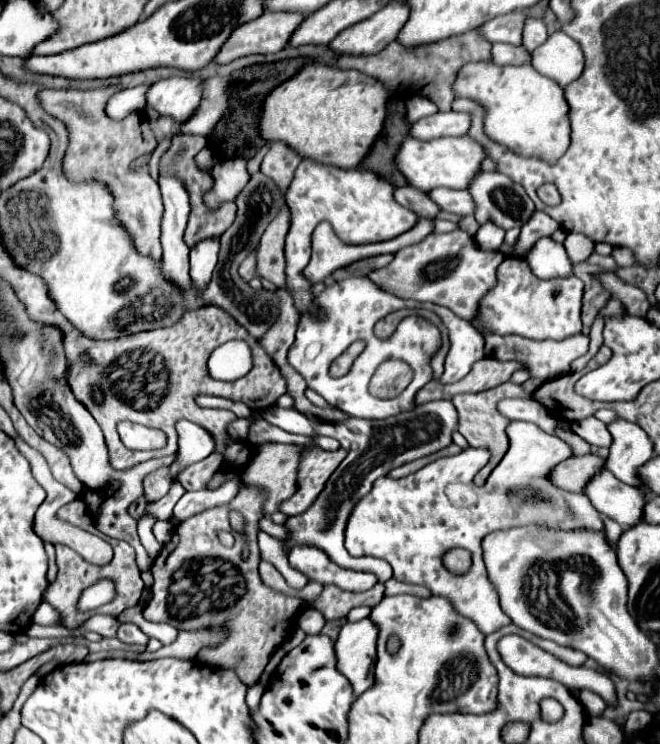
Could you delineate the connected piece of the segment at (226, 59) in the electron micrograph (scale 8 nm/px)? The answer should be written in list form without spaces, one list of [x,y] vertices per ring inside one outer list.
[[[265,13],[237,27],[215,57],[217,63],[231,63],[253,53],[277,53],[289,45],[293,31],[301,25],[301,13]]]

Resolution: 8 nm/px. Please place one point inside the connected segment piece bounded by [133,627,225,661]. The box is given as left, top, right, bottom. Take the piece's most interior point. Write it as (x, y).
(187, 644)

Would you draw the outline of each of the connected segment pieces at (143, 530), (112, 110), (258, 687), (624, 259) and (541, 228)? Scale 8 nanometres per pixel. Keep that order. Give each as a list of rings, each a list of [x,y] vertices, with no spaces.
[[[145,517],[139,521],[139,537],[141,537],[141,543],[151,559],[155,559],[157,553],[161,551],[161,545],[157,543],[157,539],[153,537],[153,531],[151,531],[153,523],[155,523],[155,519],[151,519],[151,517]]]
[[[137,85],[137,87],[133,87],[133,89],[123,89],[123,91],[115,93],[115,95],[109,99],[107,107],[105,107],[107,115],[109,115],[111,119],[121,121],[121,119],[125,119],[131,111],[141,111],[143,105],[145,105],[145,93],[147,93],[147,89],[149,89],[149,85]]]
[[[255,683],[255,685],[249,687],[249,691],[247,691],[247,705],[249,705],[249,709],[259,705],[259,699],[261,699],[263,691],[265,691],[265,685],[261,685],[261,683]]]
[[[617,247],[613,251],[613,259],[617,261],[619,267],[635,267],[637,265],[637,259],[633,257],[633,251],[629,251],[625,247]]]
[[[535,211],[533,217],[521,227],[521,235],[517,239],[517,243],[513,245],[513,257],[527,257],[527,253],[531,251],[531,247],[543,239],[549,237],[553,231],[557,229],[557,221],[553,221],[553,217],[549,217],[543,211]]]

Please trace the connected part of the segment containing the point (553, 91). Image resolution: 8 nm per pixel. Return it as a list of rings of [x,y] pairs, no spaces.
[[[493,61],[467,63],[459,71],[453,89],[459,97],[475,99],[487,109],[487,135],[515,153],[525,157],[543,157],[545,161],[555,163],[569,147],[569,109],[563,89],[549,77],[537,73],[533,65],[501,67]]]

